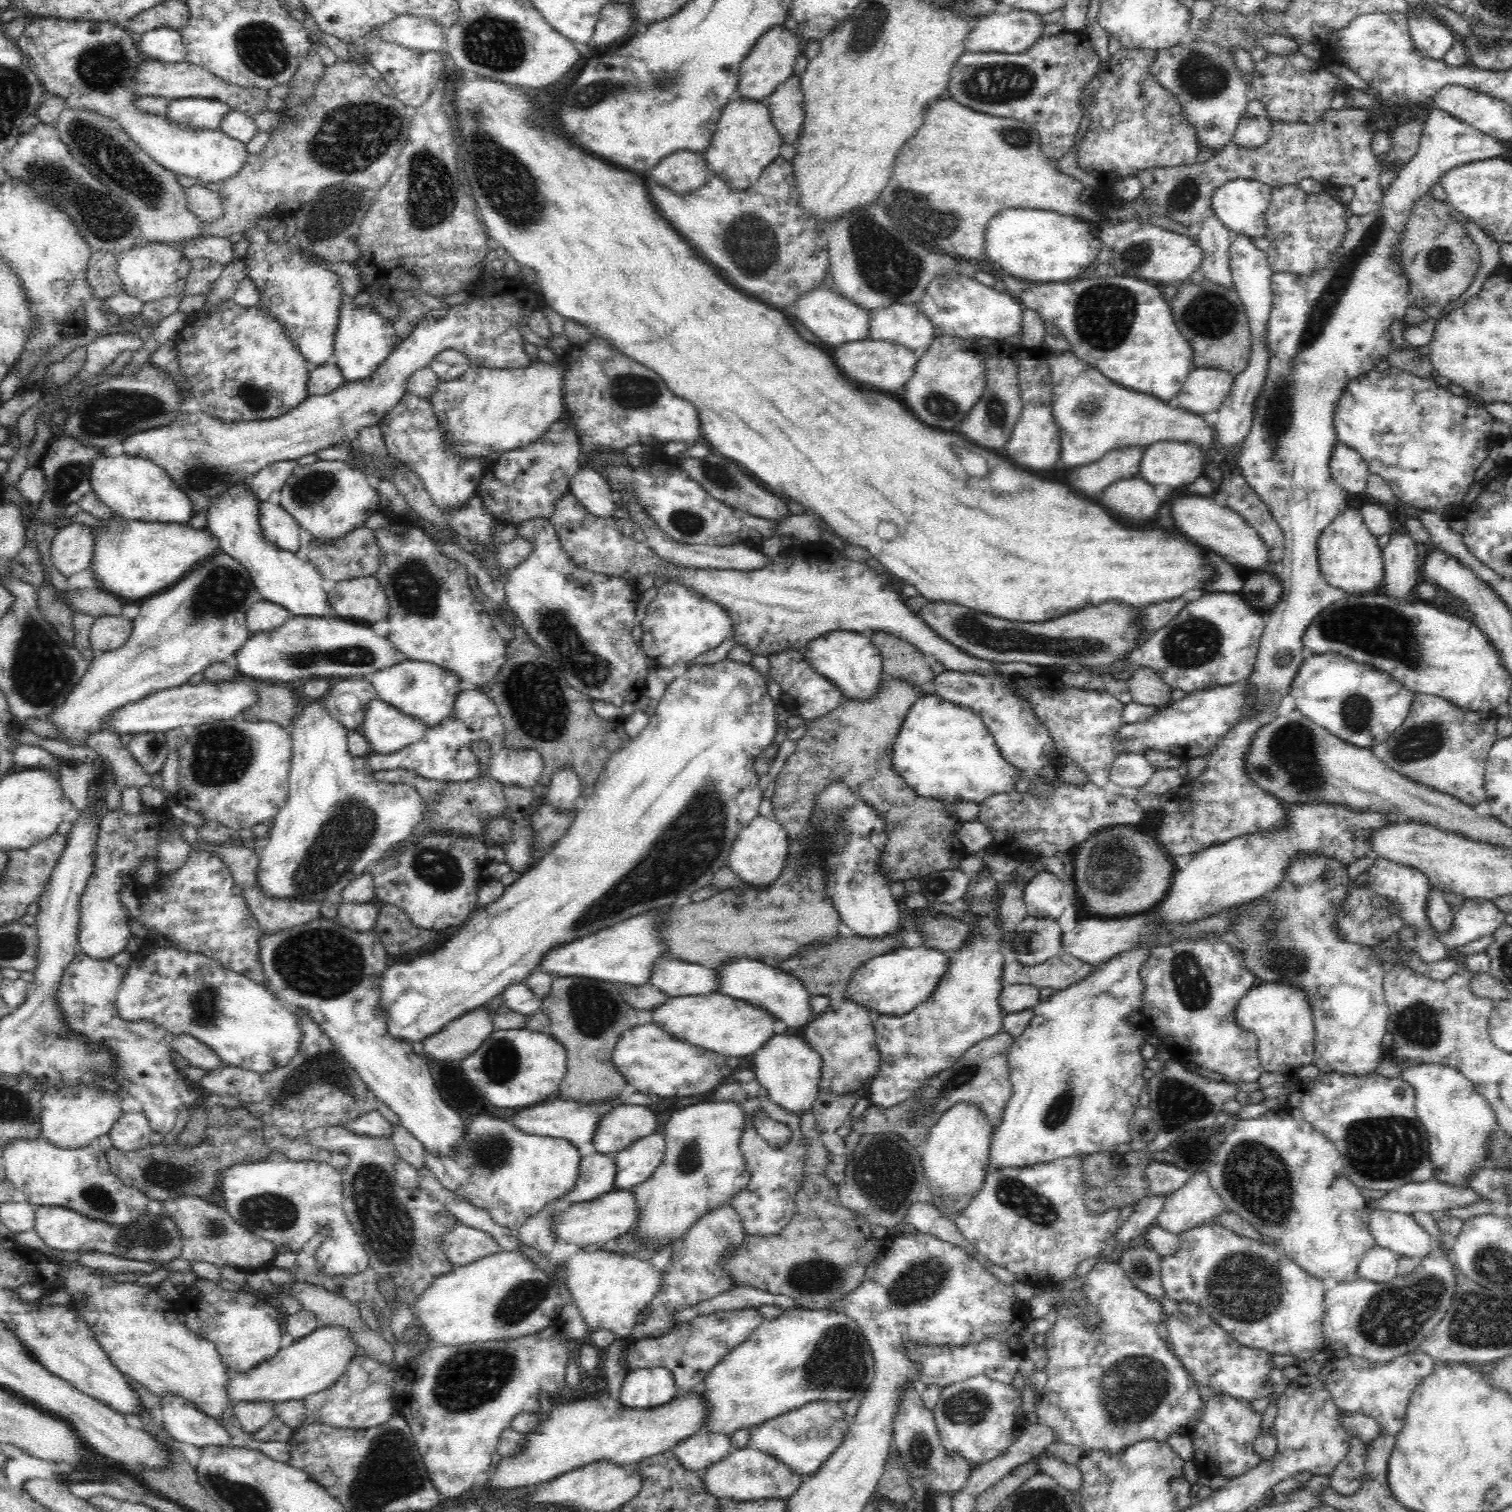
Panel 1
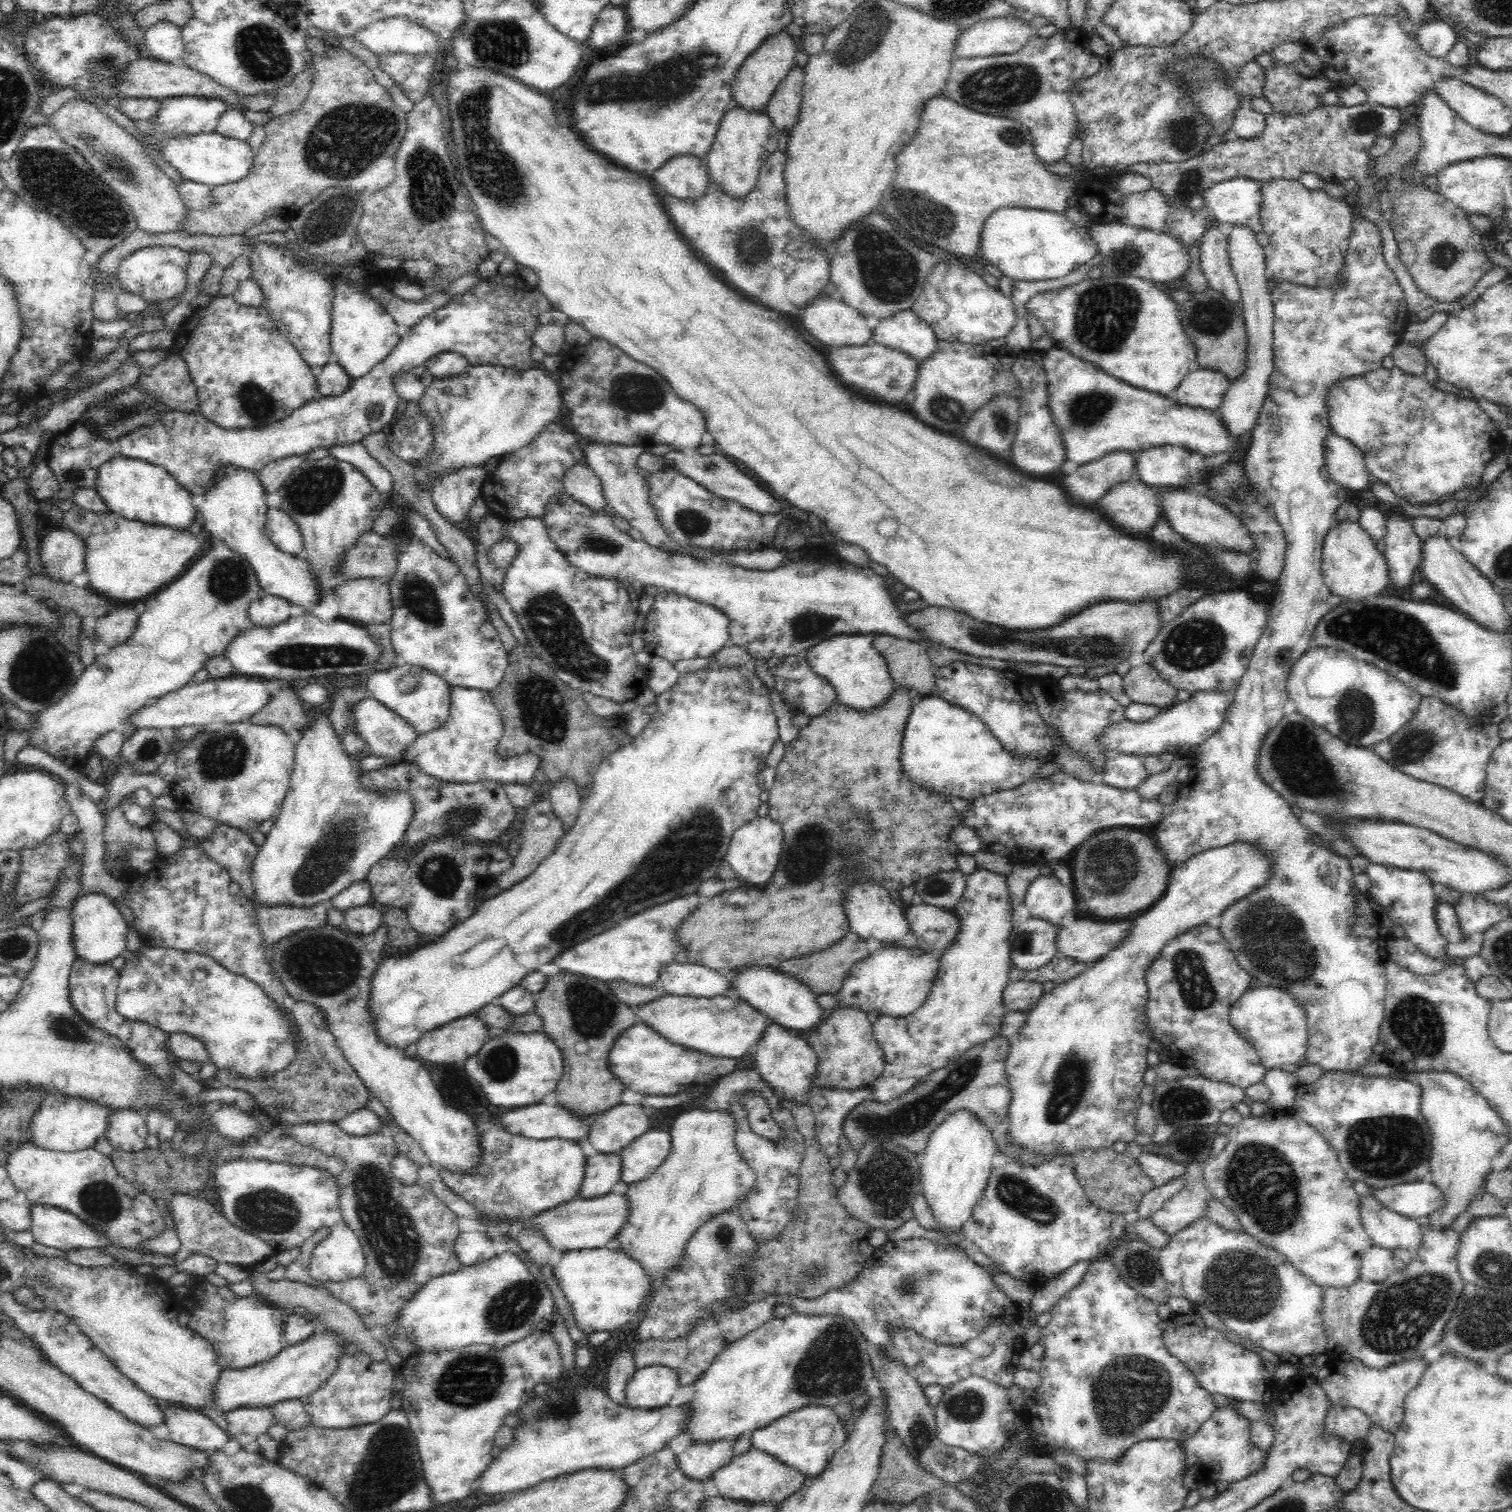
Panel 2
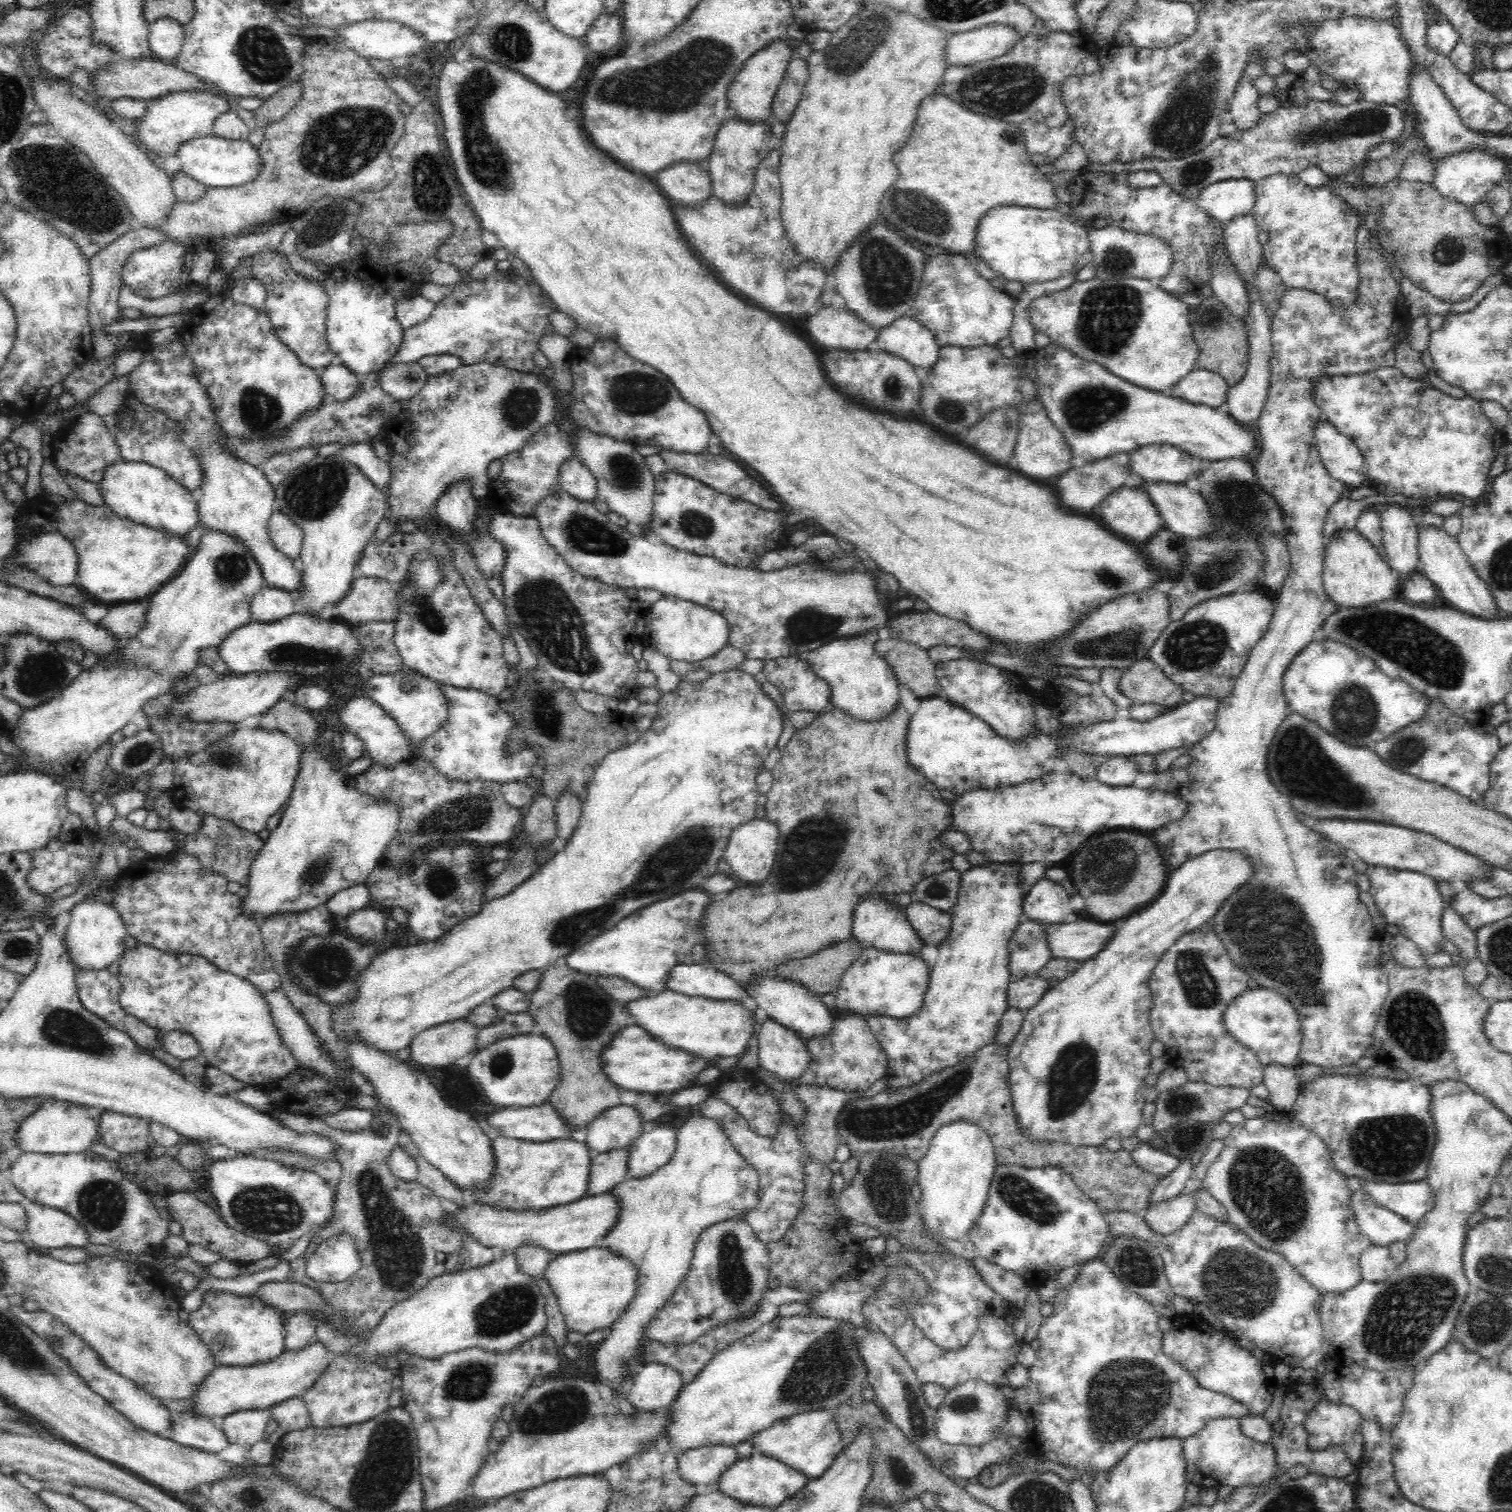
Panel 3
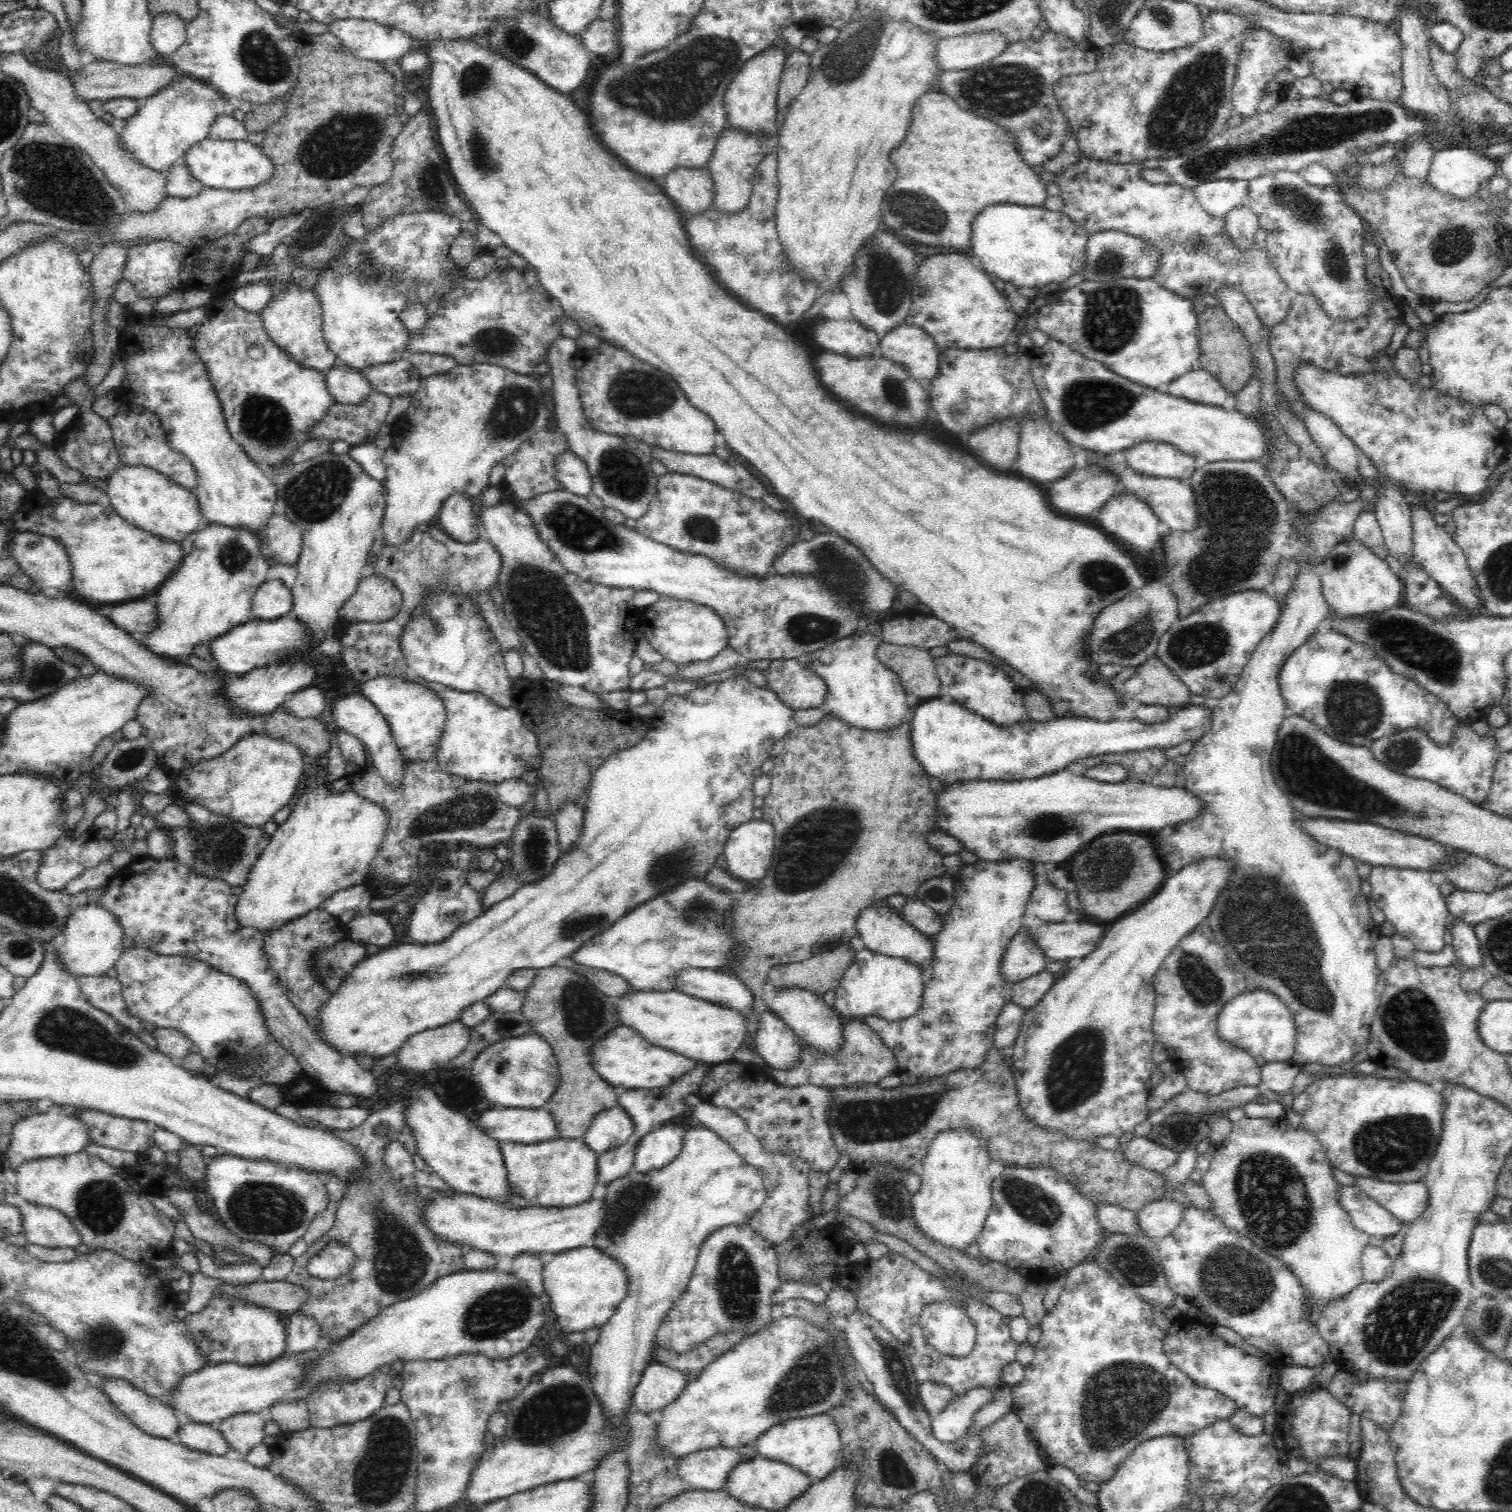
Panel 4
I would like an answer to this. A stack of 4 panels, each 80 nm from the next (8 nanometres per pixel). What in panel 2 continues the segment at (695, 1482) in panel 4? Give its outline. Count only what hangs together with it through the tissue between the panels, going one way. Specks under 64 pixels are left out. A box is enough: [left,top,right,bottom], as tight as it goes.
[677,1441,734,1482]

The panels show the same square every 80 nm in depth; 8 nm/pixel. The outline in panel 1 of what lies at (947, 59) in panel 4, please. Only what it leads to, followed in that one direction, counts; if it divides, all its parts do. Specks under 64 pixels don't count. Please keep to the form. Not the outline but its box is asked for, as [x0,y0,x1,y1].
[962,9,1044,54]

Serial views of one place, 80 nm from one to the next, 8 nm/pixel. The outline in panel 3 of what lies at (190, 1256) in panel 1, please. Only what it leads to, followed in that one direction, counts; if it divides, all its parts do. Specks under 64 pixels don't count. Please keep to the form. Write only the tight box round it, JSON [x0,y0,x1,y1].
[167,1192,272,1266]

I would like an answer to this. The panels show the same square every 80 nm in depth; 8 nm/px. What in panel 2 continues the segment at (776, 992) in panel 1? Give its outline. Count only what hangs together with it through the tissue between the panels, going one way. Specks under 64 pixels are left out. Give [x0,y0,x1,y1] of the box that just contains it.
[731,966,824,1032]

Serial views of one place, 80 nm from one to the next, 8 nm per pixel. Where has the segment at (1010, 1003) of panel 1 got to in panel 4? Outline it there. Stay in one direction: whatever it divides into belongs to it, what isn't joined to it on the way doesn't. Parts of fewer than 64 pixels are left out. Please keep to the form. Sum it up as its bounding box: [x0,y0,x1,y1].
[1011,967,1057,1008]

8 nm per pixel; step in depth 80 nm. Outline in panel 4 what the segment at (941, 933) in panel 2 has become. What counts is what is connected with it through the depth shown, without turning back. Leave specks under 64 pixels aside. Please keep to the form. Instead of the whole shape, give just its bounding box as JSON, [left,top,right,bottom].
[902,898,943,939]

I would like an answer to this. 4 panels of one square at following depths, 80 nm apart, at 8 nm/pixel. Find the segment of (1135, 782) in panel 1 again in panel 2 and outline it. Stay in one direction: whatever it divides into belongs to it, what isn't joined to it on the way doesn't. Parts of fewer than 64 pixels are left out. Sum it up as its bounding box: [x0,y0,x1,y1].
[1101,755,1146,790]

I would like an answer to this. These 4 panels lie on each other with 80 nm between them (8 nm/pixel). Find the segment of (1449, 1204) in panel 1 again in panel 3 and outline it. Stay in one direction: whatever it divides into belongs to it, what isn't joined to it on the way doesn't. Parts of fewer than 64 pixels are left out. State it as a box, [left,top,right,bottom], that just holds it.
[1360,1179,1433,1227]

